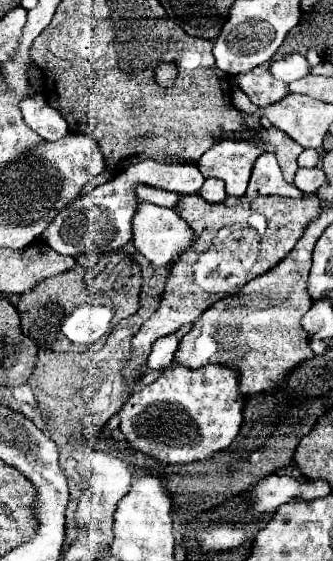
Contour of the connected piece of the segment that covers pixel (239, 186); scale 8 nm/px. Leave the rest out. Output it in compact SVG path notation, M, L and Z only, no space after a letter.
M221 141L211 147L199 161L197 167L203 177L215 177L225 181L227 195L243 197L255 157L263 151L245 141Z

